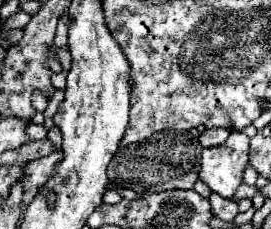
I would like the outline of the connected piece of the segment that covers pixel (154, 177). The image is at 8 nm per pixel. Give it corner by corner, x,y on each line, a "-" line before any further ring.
162,131
152,135
150,139
128,145
126,149
118,151
110,165
108,165
108,179
120,187
128,187
134,191
150,189
150,191
168,191
168,189
192,189
198,181
198,169
200,169
200,153
202,145
198,139
190,133
174,133
174,131

